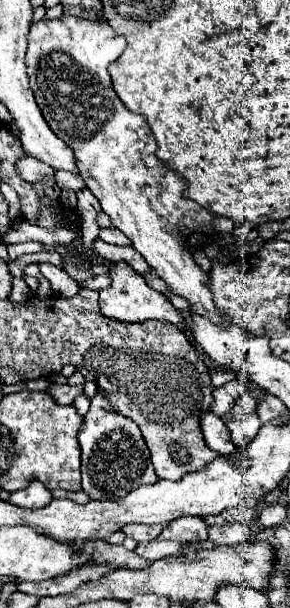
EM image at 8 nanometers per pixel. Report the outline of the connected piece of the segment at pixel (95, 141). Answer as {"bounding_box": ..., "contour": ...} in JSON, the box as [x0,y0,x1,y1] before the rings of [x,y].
{"bounding_box":[26,17,232,325],"contour":[[[60,17],[54,21],[42,19],[34,23],[28,33],[26,63],[36,103],[50,129],[68,147],[72,147],[82,177],[86,179],[86,187],[100,201],[102,211],[112,219],[112,225],[132,241],[134,249],[148,261],[148,265],[158,273],[160,279],[168,283],[168,287],[176,295],[186,297],[192,303],[192,311],[208,317],[214,323],[230,325],[232,319],[218,311],[212,303],[208,273],[204,273],[192,259],[196,249],[202,249],[216,239],[212,235],[216,235],[214,221],[218,219],[218,215],[206,211],[202,205],[184,195],[186,179],[156,157],[156,141],[150,133],[150,127],[146,125],[146,117],[126,109],[126,105],[114,93],[108,65],[110,61],[116,61],[124,49],[126,39],[114,35],[112,27],[106,21],[98,23],[80,17]]]}

